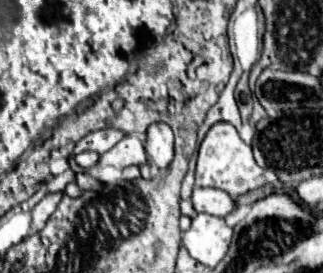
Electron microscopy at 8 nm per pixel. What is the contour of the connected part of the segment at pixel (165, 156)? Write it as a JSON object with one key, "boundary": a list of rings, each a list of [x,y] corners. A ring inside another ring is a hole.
{"boundary":[[[150,124],[144,140],[144,148],[148,154],[148,160],[158,166],[166,168],[172,162],[174,156],[174,134],[168,124]]]}

